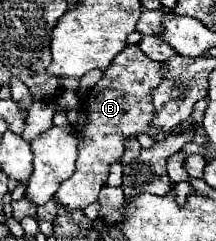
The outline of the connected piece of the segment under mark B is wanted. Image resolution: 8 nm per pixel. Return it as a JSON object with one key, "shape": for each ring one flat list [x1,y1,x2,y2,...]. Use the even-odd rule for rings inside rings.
{"shape":[[127,45,113,59,113,65,109,65,103,79,89,91,89,95,83,101,87,123,83,127,77,127,79,157,77,157,75,173,73,177,61,183,55,195,65,209,69,211,85,209,95,201,99,189,105,185,109,165,121,159,123,143,127,137,137,137,137,133,149,133,153,141,165,139,165,133,157,133,149,125,155,115,151,103,151,91,159,85,159,81,161,81,161,63,145,57,139,45]]}

